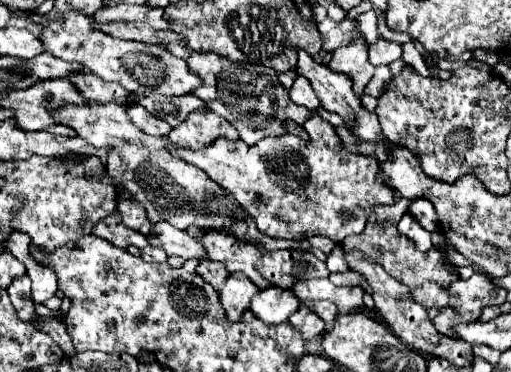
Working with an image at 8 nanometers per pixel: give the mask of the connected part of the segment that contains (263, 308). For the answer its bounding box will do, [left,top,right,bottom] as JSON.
[250,287,300,325]

